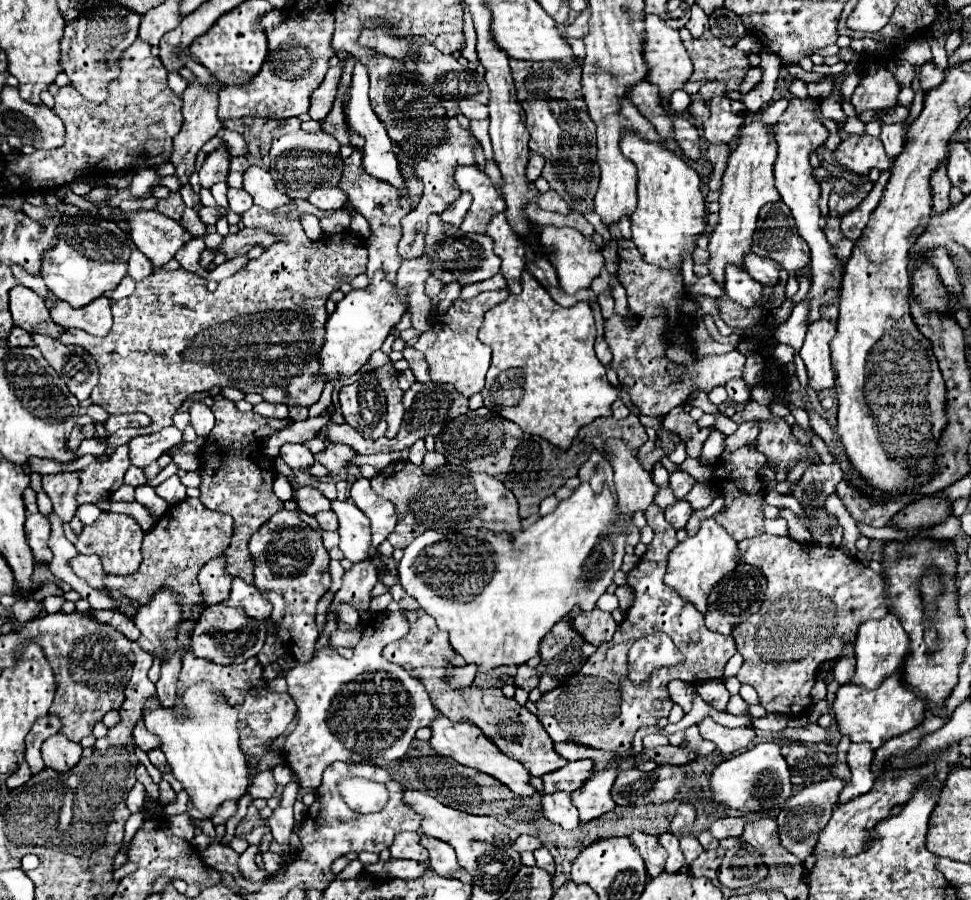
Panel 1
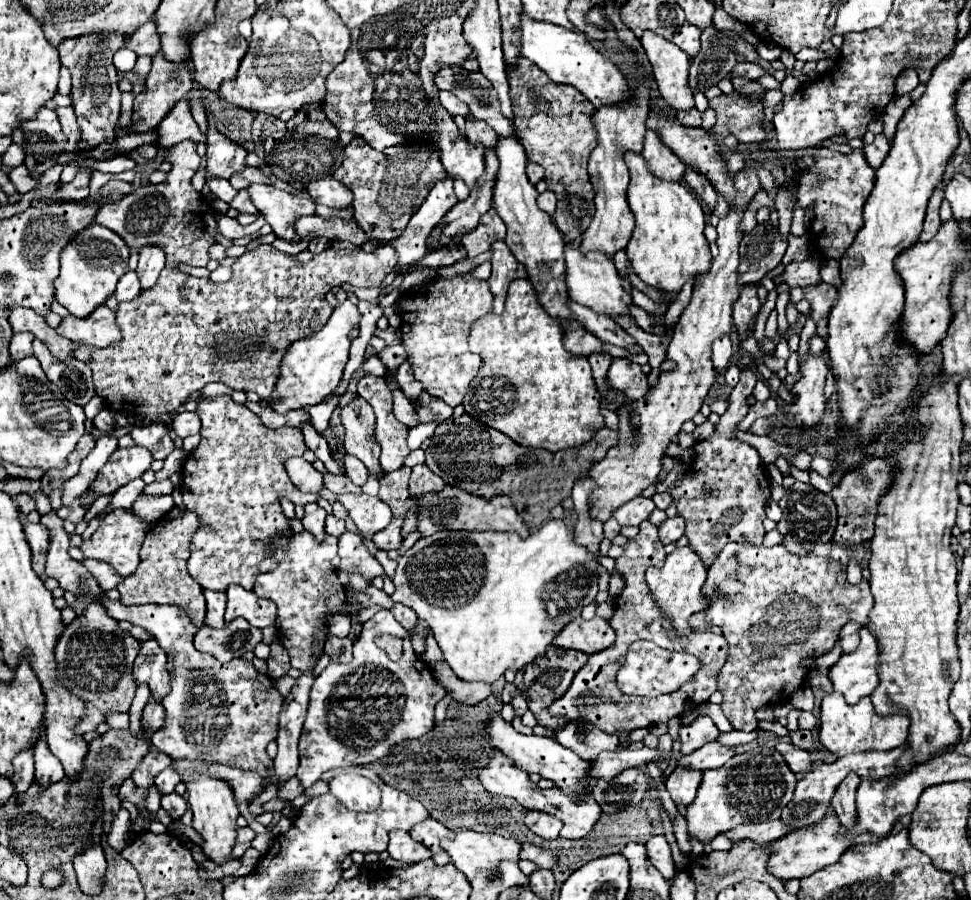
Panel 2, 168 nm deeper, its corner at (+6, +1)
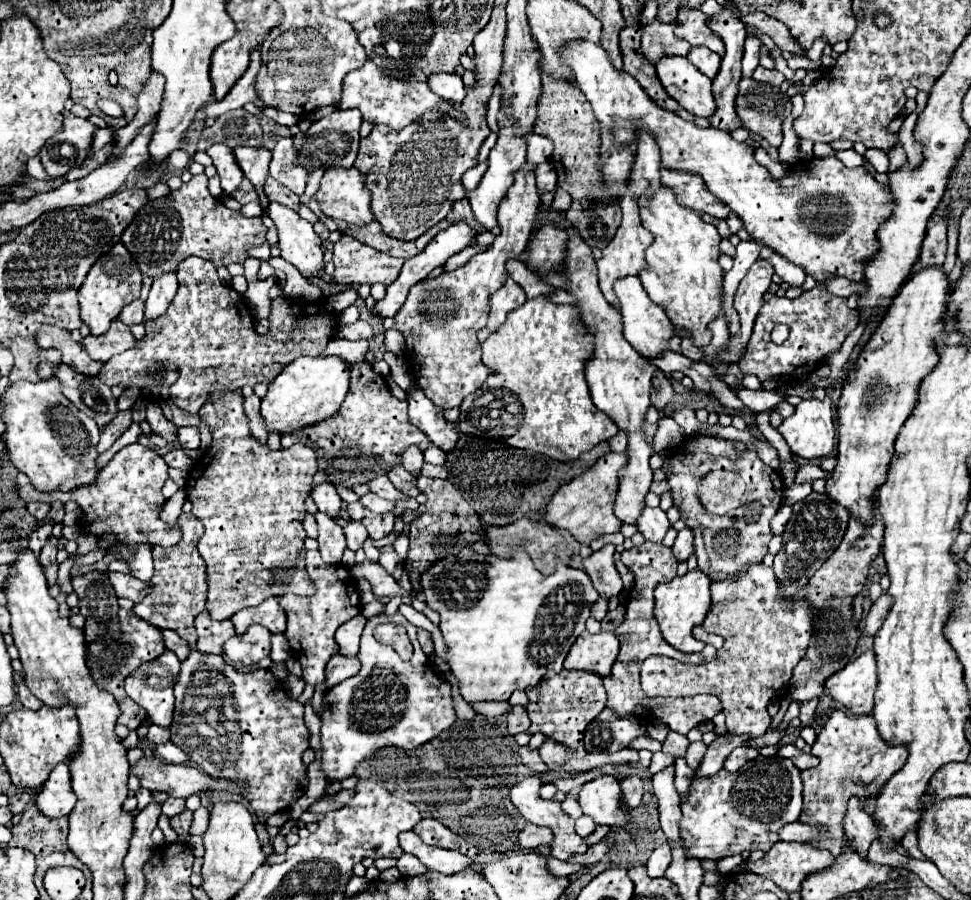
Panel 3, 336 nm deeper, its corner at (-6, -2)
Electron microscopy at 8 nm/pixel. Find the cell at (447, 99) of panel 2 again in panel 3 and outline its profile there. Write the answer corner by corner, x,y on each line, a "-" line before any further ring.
439,72
439,74
431,74
429,76
429,88
441,96
443,100
447,102
453,102
453,104
461,104
463,98
465,98
465,86
461,82
461,76
457,76
455,72
453,74
445,74
445,72

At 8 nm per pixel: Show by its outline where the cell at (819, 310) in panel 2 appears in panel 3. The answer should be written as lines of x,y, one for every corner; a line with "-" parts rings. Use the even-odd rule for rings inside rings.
819,284
793,300
785,296
779,298
777,294
767,292
765,306
757,314
745,356
739,360
739,368
743,374
753,374
759,380
767,380
771,376
783,376
787,384
795,384
803,376
817,370
817,366
825,360
829,352
839,350
847,334
853,332
857,324
859,324
859,312
851,310
845,298
829,294
-
775,324
787,324
791,330
789,338
781,346
771,344
771,330

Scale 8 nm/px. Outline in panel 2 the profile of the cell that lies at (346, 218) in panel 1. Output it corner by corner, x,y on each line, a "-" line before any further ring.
251,185
249,189
251,201
259,213
263,213
265,221
271,225
273,233
285,241
297,243
299,235
295,233
293,225
303,215
313,215
315,203
305,195
293,195
281,191
273,185

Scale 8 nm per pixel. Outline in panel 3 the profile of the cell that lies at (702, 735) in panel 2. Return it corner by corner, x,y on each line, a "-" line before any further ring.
693,742
693,744
689,744
685,758
687,758
687,764
689,764
693,770
699,766
699,762
701,762
705,750
707,750
705,742

